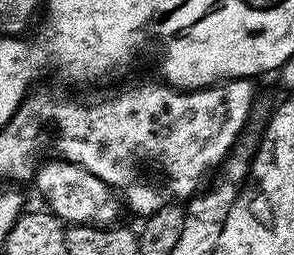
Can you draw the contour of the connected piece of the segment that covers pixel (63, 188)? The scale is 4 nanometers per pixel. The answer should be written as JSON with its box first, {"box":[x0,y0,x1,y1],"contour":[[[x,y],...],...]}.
{"box":[36,158,124,226],"contour":[[[61,158],[43,159],[36,169],[36,185],[47,209],[59,220],[70,226],[92,224],[110,226],[115,223],[118,211],[123,211],[124,204],[114,189],[109,188],[96,174],[88,174],[80,166]]]}

